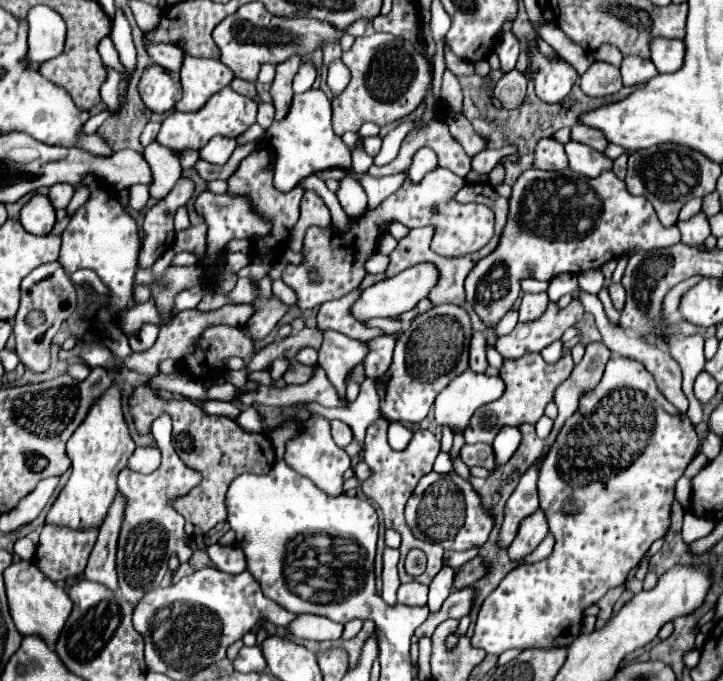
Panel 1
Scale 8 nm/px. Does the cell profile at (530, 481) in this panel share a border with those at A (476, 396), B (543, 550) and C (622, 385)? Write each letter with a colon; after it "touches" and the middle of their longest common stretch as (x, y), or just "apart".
A: apart
B: apart
C: touches (537, 483)

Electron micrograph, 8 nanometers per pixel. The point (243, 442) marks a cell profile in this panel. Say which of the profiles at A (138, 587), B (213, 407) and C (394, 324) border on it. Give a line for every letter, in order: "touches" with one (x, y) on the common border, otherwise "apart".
A: touches (184, 463)
B: touches (214, 414)
C: apart

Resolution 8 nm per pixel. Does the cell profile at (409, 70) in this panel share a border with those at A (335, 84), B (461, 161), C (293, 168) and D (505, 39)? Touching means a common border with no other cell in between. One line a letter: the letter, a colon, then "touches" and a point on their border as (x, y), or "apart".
A: touches (349, 77)
B: touches (426, 90)
C: touches (332, 120)
D: apart

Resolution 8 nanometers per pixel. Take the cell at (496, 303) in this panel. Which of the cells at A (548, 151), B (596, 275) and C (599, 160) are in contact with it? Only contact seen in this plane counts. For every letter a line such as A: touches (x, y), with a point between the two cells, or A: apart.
A: touches (550, 170)
B: touches (589, 269)
C: touches (585, 175)

